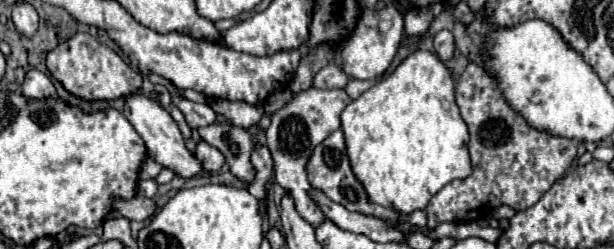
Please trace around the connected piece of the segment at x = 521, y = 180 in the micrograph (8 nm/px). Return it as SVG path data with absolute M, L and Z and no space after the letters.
M468 64L456 82L456 104L470 132L472 174L464 180L454 180L432 196L426 206L428 230L436 230L444 222L462 222L476 218L492 208L492 200L502 200L514 210L524 210L536 204L550 186L560 180L576 158L576 142L568 138L538 132L514 112L496 88L496 82L478 64Z

